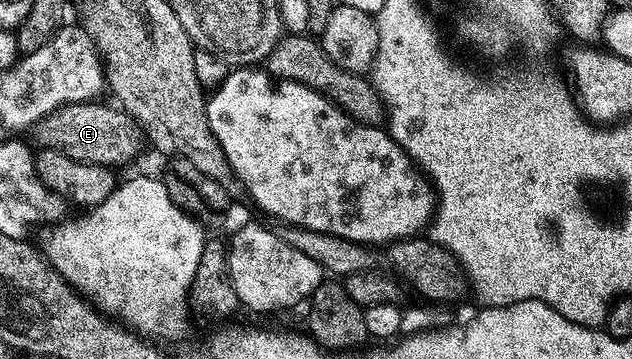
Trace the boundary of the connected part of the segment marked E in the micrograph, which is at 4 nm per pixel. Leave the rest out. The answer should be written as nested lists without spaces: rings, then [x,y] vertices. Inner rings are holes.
[[[102,101],[68,103],[66,107],[47,113],[31,128],[31,135],[37,138],[37,147],[46,151],[61,151],[67,157],[84,163],[94,163],[114,169],[120,163],[129,163],[141,151],[143,135],[133,116],[120,106],[108,107]]]

